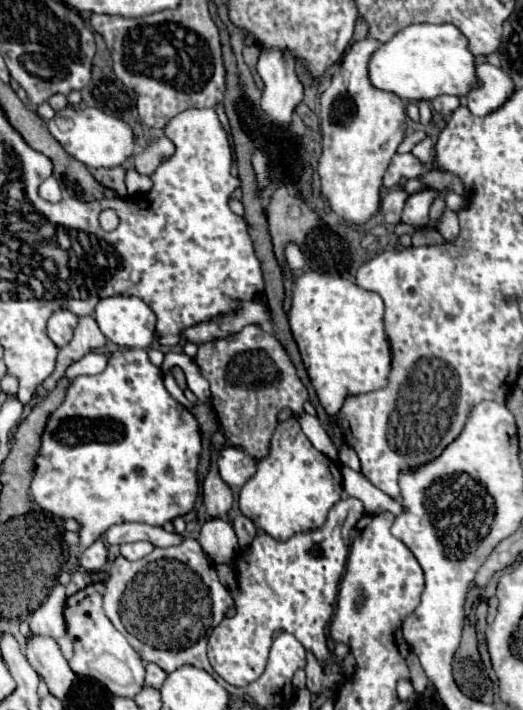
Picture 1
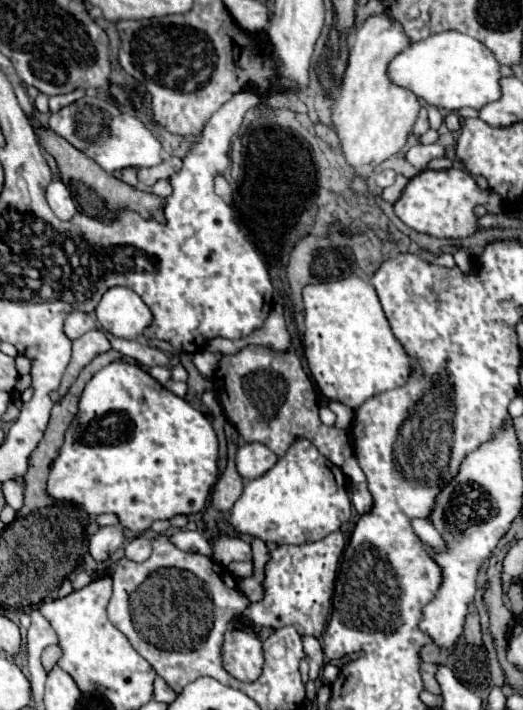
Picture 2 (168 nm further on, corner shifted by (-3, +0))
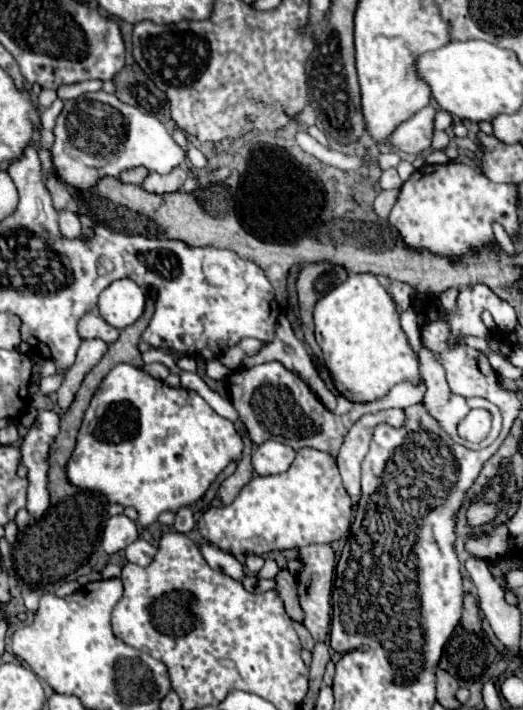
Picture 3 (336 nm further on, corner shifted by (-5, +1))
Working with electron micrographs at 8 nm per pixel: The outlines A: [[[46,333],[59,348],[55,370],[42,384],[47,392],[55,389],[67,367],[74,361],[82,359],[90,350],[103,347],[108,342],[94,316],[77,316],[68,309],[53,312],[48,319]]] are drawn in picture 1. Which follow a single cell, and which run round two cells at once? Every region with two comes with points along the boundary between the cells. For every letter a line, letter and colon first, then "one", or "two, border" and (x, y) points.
A: two, border (78, 316), (72, 337), (59, 348)

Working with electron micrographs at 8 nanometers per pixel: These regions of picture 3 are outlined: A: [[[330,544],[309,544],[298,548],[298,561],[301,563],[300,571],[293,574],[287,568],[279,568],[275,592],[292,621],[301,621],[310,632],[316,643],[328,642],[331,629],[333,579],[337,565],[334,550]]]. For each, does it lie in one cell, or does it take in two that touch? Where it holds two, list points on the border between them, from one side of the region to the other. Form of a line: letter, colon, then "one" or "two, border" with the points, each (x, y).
A: two, border (295, 576), (296, 599), (303, 611), (302, 621)

